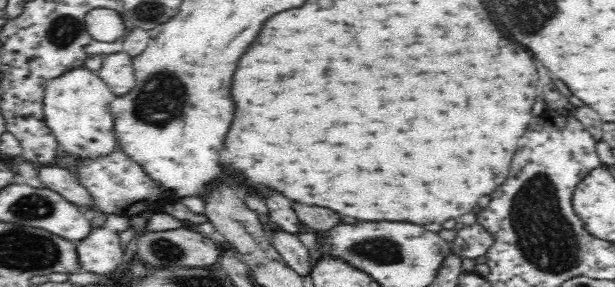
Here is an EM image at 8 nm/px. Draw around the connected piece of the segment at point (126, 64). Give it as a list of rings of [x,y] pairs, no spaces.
[[[124,52],[103,55],[102,68],[97,72],[114,95],[128,93],[135,84],[131,57]]]

